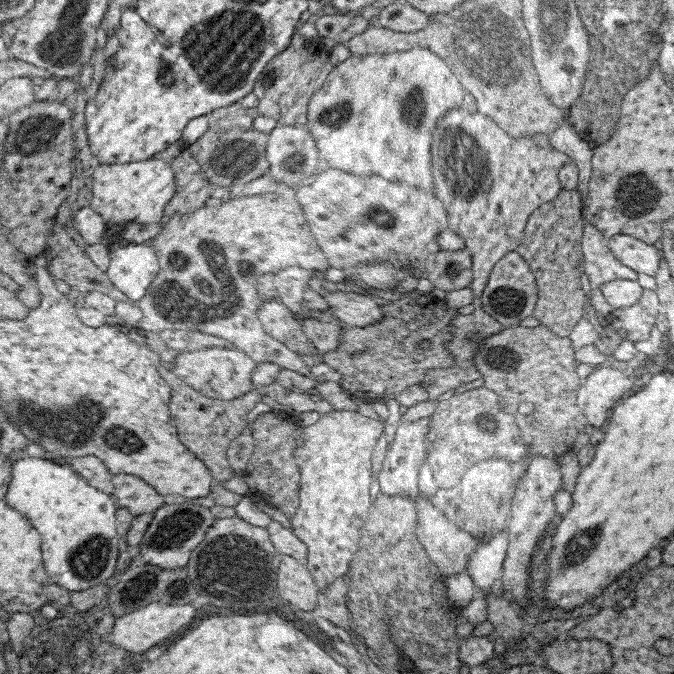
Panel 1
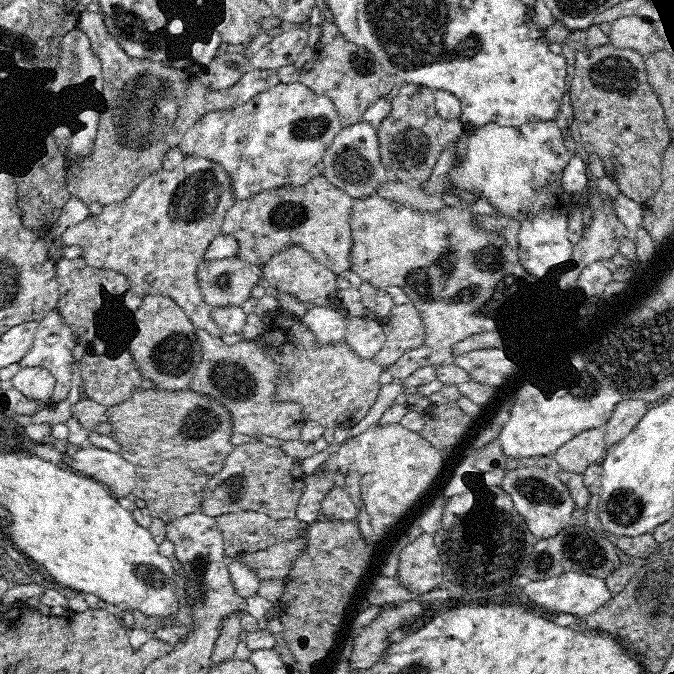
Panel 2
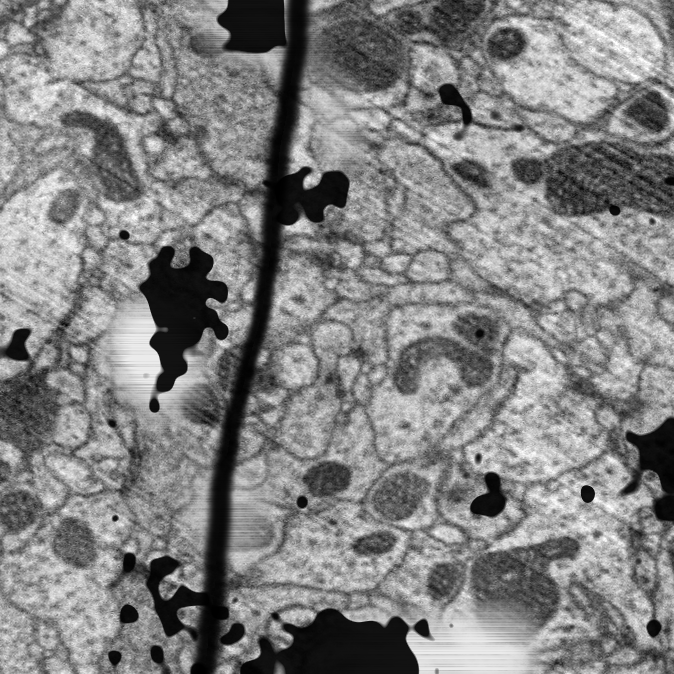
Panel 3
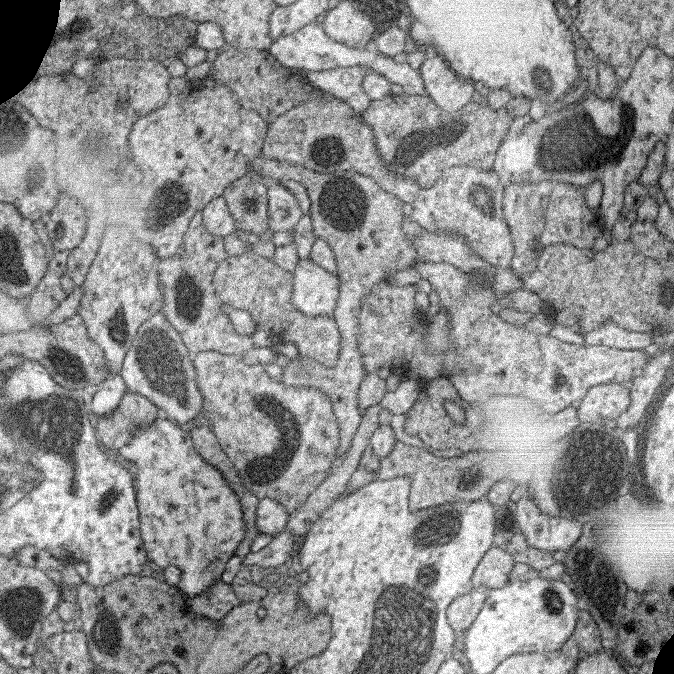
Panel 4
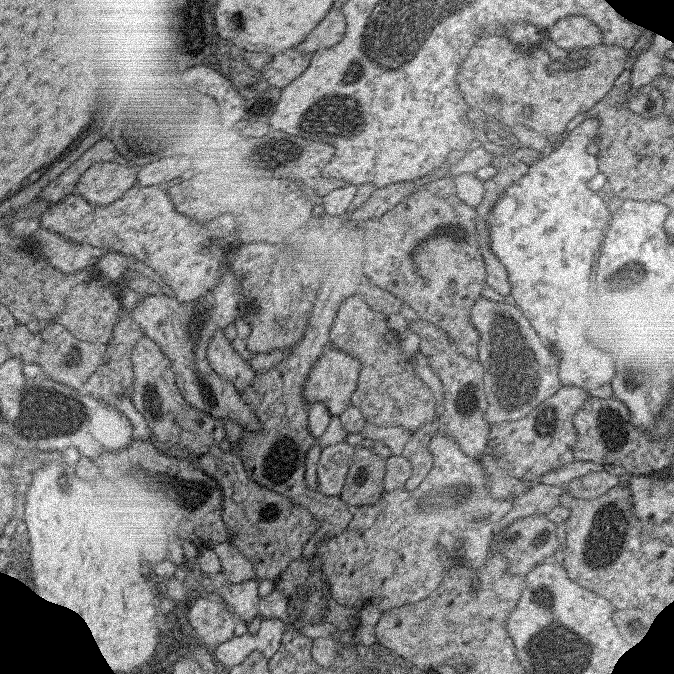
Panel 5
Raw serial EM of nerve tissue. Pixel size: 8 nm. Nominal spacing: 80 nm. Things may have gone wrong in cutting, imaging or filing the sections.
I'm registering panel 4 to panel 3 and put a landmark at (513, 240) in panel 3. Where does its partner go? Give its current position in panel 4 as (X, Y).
(369, 540)

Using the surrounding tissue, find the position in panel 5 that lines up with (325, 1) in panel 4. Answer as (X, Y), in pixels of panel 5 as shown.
(223, 649)

